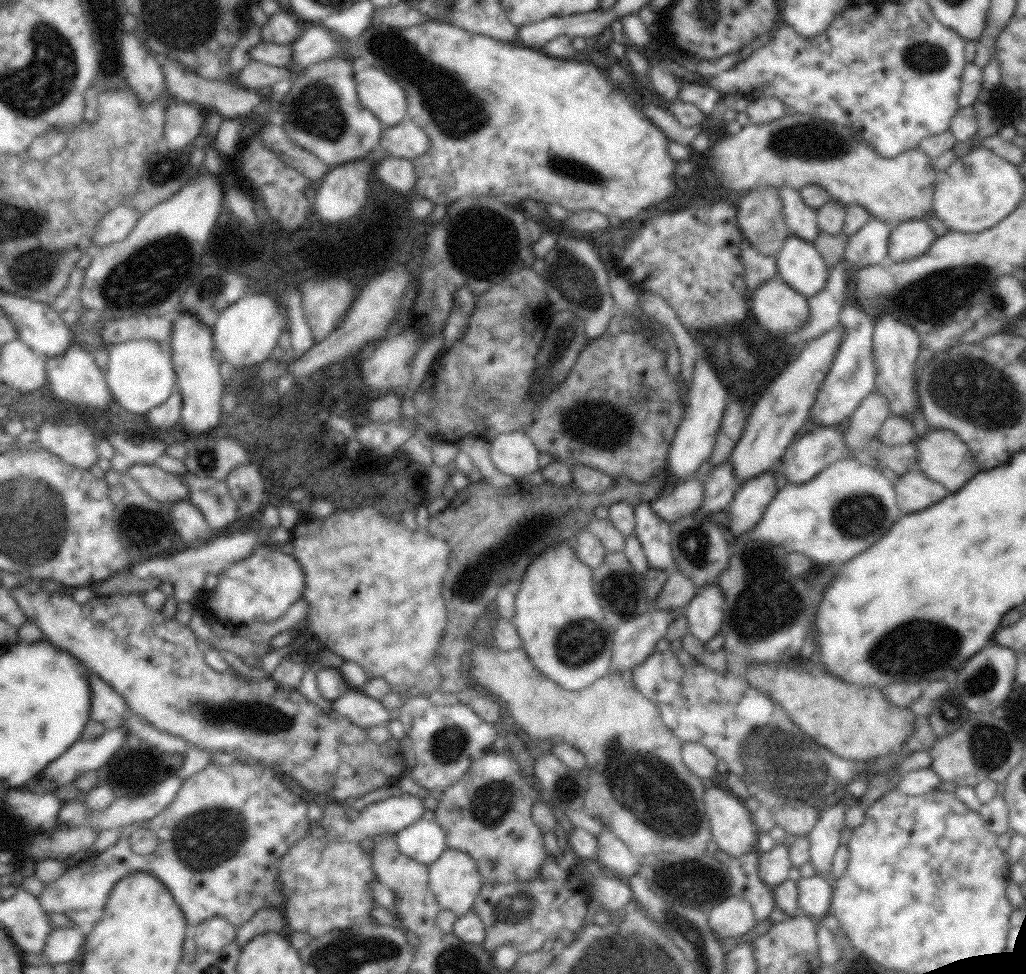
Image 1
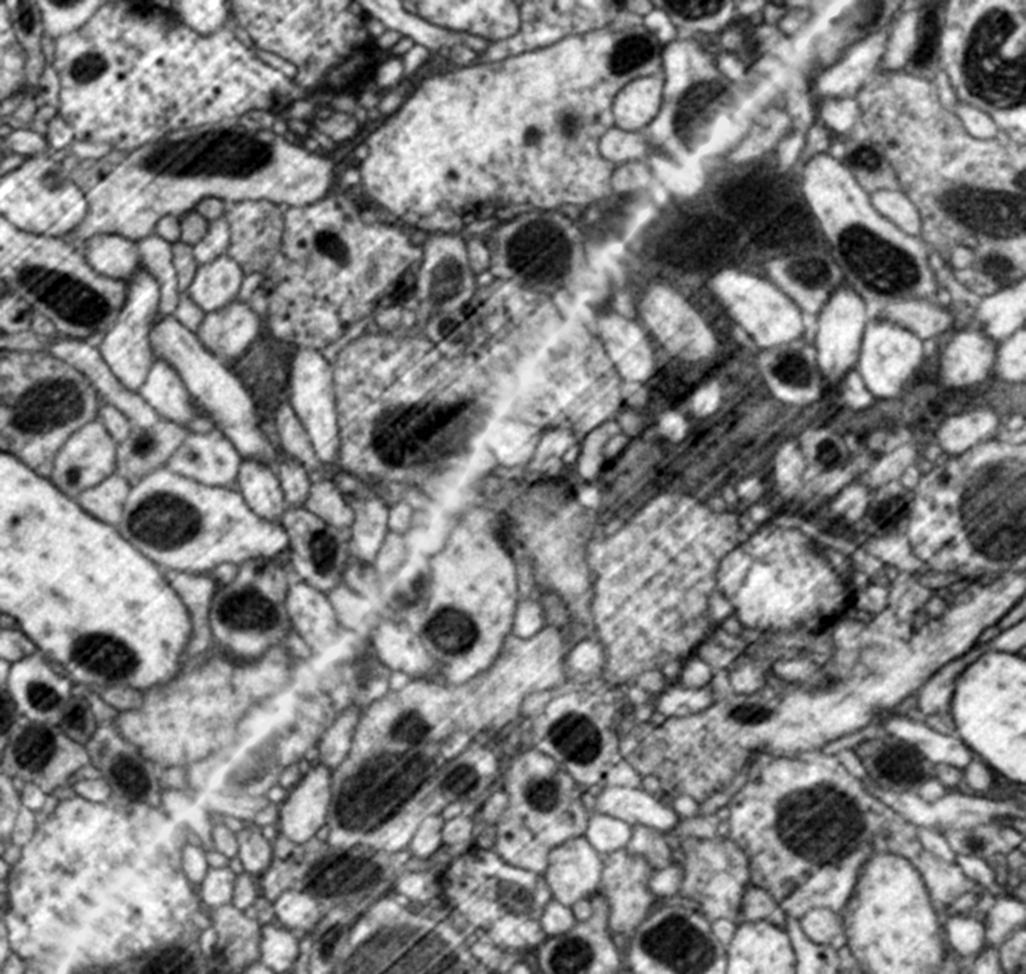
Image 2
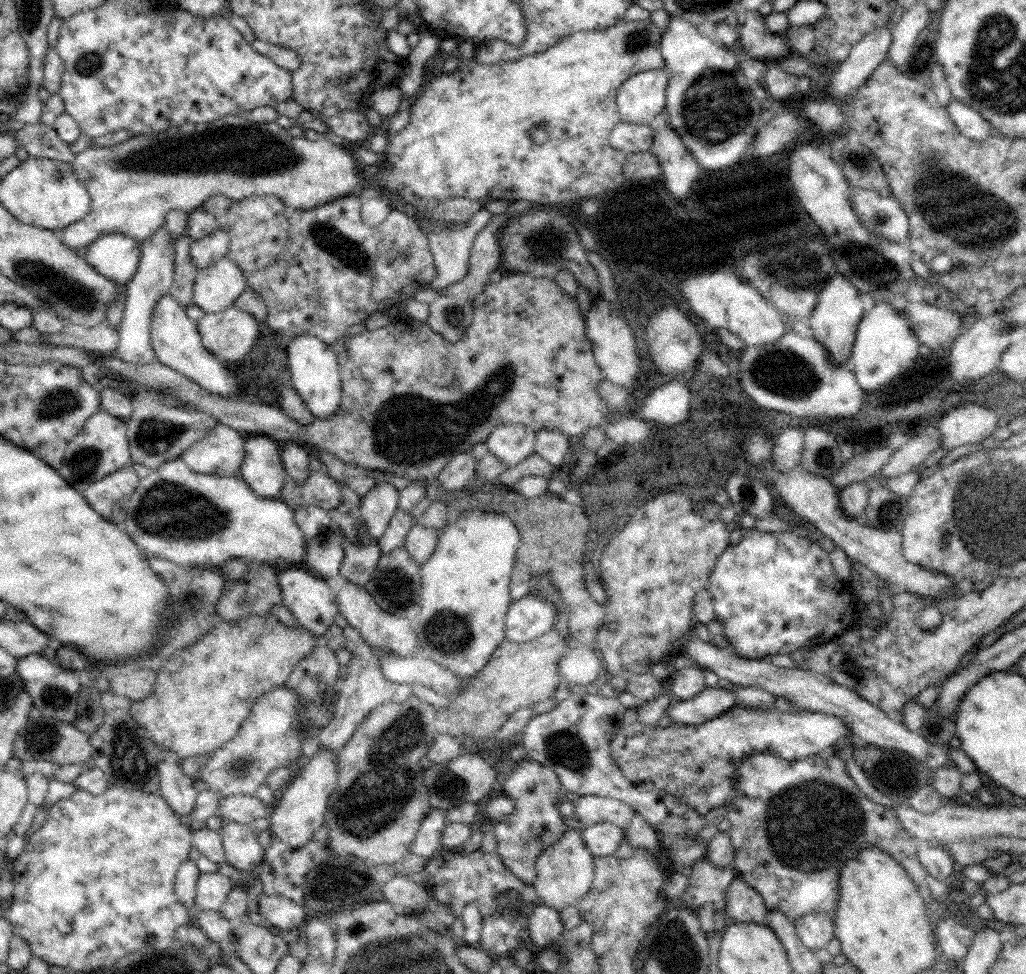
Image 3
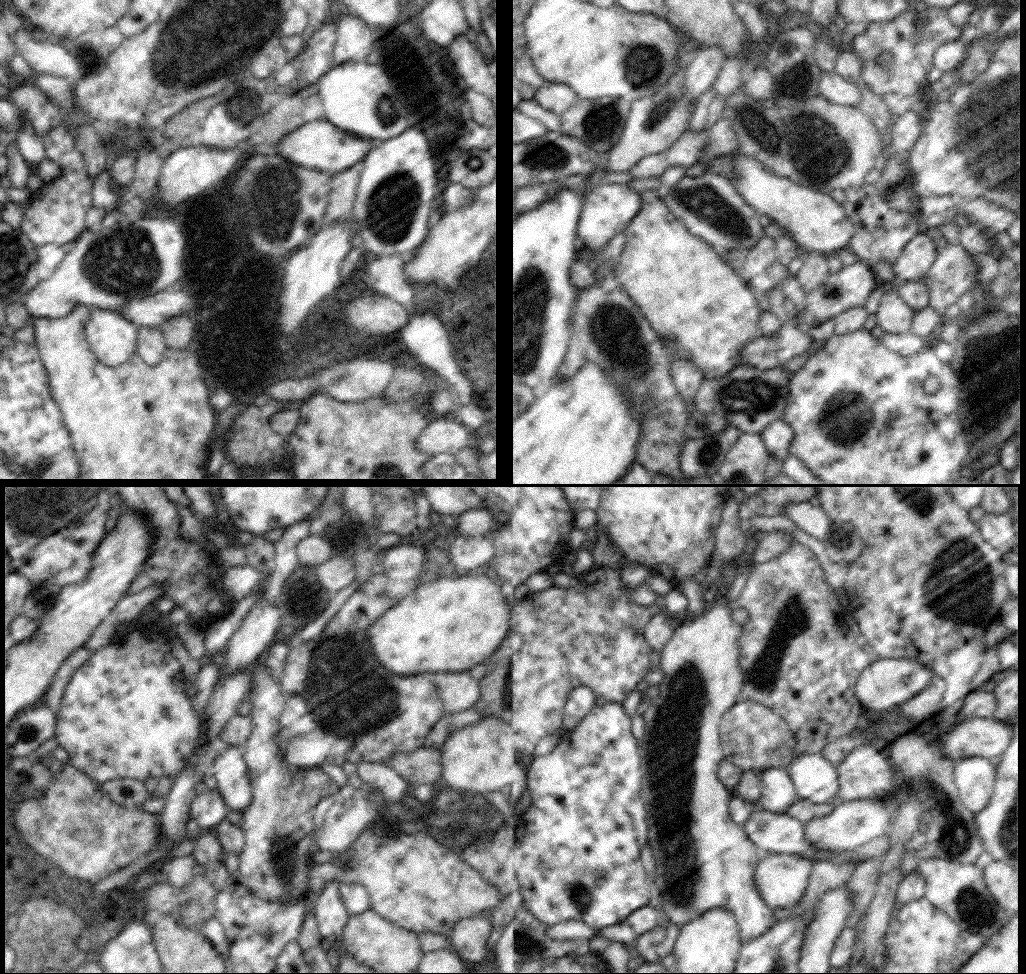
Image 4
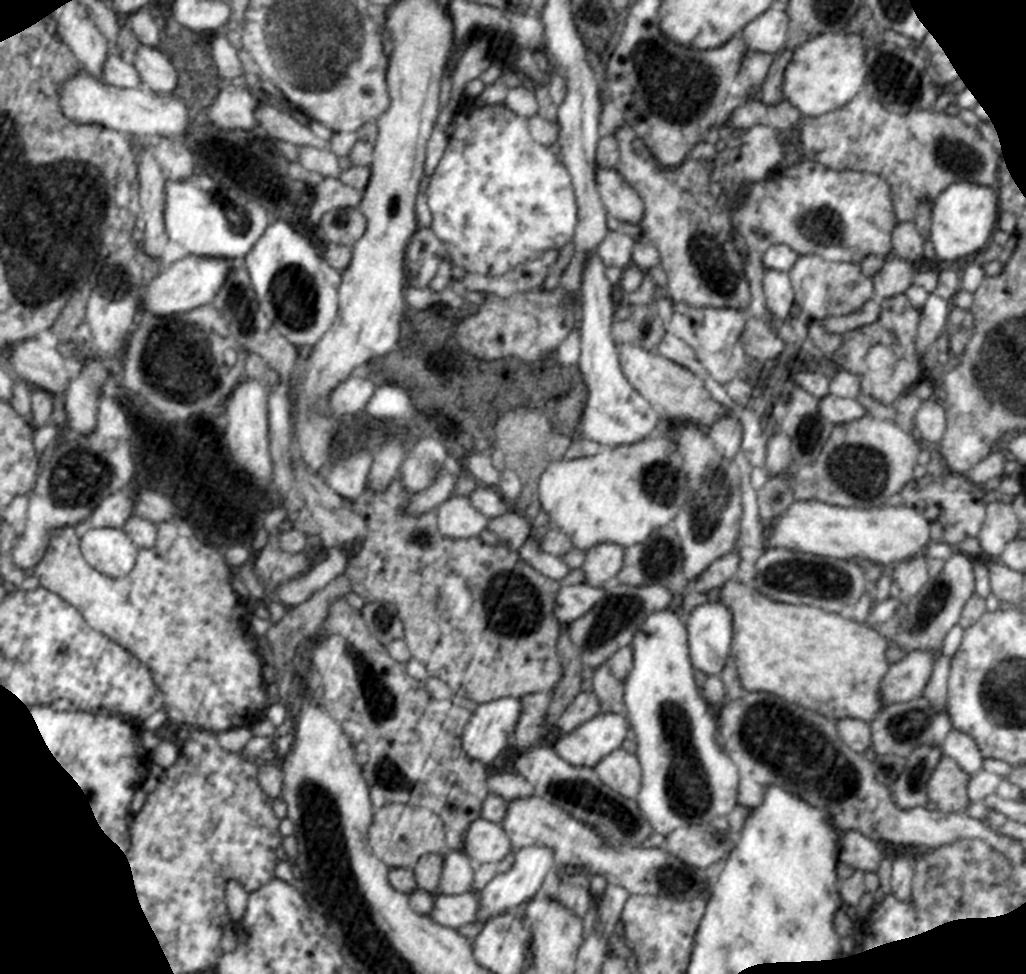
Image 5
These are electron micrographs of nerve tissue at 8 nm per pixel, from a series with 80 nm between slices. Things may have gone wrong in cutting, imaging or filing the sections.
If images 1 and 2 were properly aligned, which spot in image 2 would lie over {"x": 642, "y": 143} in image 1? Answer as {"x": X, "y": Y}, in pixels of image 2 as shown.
{"x": 377, "y": 150}

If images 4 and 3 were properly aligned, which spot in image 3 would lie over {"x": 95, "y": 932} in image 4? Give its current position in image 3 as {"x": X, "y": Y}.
{"x": 557, "y": 576}

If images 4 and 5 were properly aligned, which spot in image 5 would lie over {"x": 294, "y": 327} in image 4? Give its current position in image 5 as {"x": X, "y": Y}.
{"x": 264, "y": 450}

